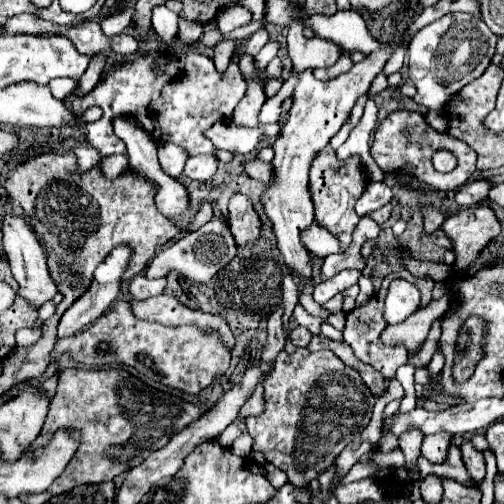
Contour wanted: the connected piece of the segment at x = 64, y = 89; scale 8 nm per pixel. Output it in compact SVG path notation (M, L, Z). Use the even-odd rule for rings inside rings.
M56 78L50 81L49 87L53 96L59 100L63 100L75 88L75 80L72 78Z

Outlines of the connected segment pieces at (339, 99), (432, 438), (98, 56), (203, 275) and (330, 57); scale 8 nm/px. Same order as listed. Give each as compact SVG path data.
M396 34L388 46L390 50L374 50L362 62L354 64L348 74L342 74L330 82L320 82L312 76L312 70L304 70L298 74L298 84L292 92L292 108L288 122L280 130L280 136L274 142L274 160L272 166L272 180L268 188L262 192L262 208L266 218L270 220L272 232L276 236L276 246L284 256L286 266L294 274L304 274L310 278L310 254L300 242L300 230L314 224L314 208L308 196L308 170L310 164L320 148L324 148L330 138L340 130L340 126L348 120L352 106L356 104L358 96L364 96L372 84L372 80L382 72L388 58L396 52L398 46L404 44L402 34Z
M436 432L436 434L424 436L421 455L428 458L432 464L440 464L446 460L446 452L448 452L452 440L454 440L454 436L448 432Z
M107 52L96 53L87 70L80 78L78 87L73 91L75 95L82 96L89 93L98 83L102 70L108 58Z
M210 220L208 224L200 226L198 230L186 234L170 248L160 250L146 270L146 278L162 278L170 270L180 270L188 279L194 282L208 282L220 268L224 268L236 256L236 244L230 234L230 228L222 220Z
M296 16L296 20L292 20L292 26L288 28L288 56L294 64L294 70L330 66L344 54L344 50L330 40L304 38L302 30L298 28L298 20L300 16Z

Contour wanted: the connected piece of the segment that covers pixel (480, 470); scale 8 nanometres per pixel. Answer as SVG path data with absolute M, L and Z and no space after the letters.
M470 442L462 446L462 458L464 458L464 464L470 472L470 476L474 478L476 484L482 484L484 480L484 474L486 474L486 462L484 462L484 456L482 452L478 452Z

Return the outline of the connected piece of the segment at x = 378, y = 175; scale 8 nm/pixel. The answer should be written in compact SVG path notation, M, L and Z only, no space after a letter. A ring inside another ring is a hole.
M370 100L364 106L364 114L362 114L360 122L352 128L348 140L336 150L336 154L338 154L340 160L346 160L348 156L354 156L354 154L360 156L370 180L382 182L384 180L384 172L378 168L378 164L370 156L370 134L376 128L376 120L378 120L378 108Z

